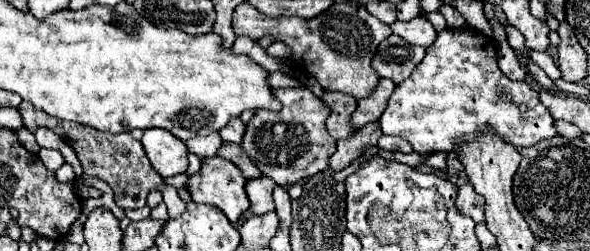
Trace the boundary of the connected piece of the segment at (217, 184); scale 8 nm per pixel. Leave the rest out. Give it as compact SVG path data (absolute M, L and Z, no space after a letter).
M214 156L214 158L202 158L202 168L200 172L196 172L194 176L190 176L186 180L186 190L190 192L192 200L194 202L200 202L200 204L212 204L216 208L220 208L228 220L232 224L236 224L242 216L242 212L248 210L248 196L244 192L244 186L246 186L246 178L242 176L240 168L236 164L232 164L230 160L226 158L220 158L220 156Z

